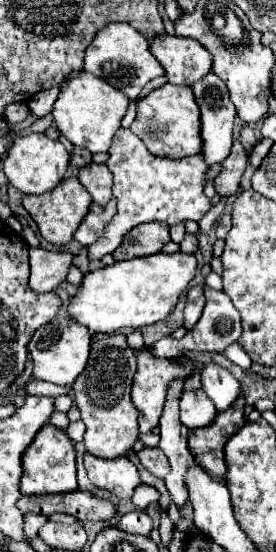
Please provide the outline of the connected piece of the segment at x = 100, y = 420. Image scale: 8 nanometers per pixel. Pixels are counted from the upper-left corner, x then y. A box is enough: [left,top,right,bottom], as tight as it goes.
[73,334,137,458]

